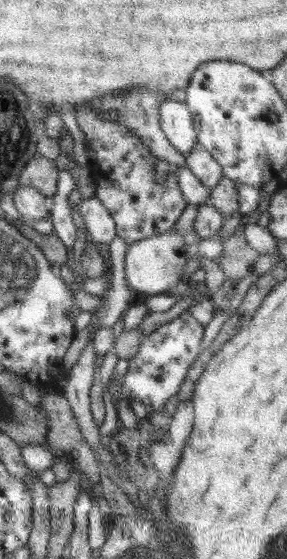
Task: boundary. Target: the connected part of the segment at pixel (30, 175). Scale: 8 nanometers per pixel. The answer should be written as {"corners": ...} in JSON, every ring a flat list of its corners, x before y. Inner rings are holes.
{"corners":[[42,154,35,156,23,167,20,175,19,185,31,186,39,191,45,198,53,197,57,189,59,169,51,159]]}

